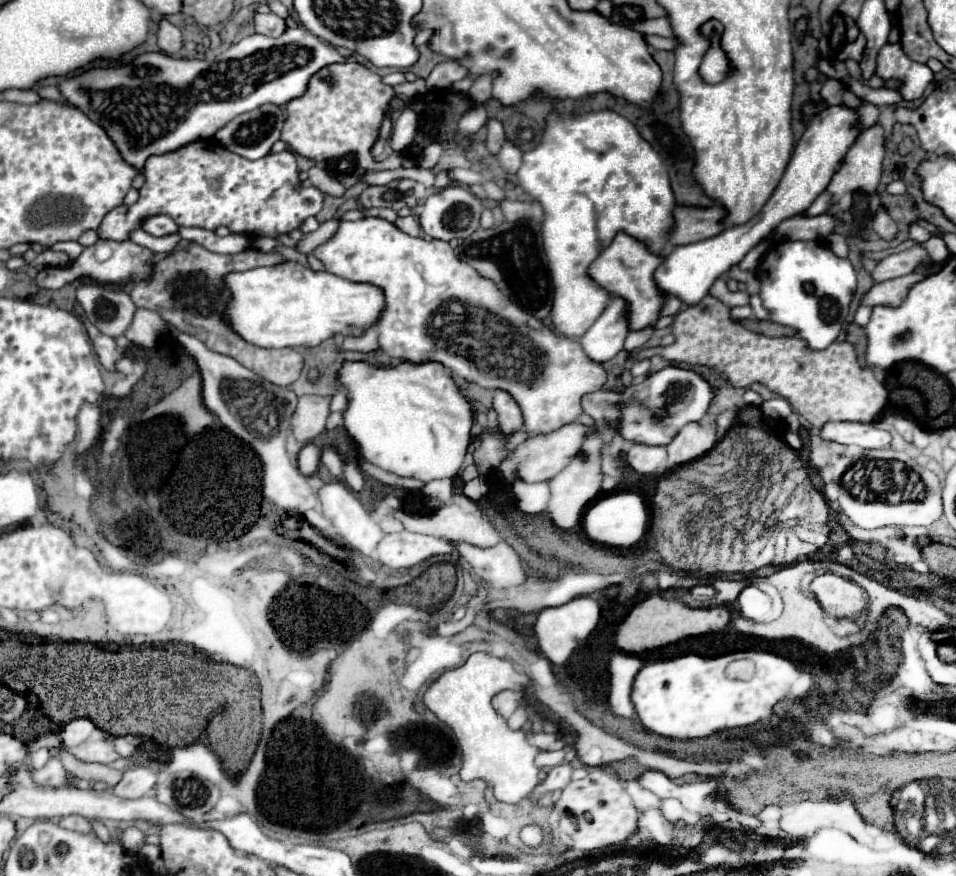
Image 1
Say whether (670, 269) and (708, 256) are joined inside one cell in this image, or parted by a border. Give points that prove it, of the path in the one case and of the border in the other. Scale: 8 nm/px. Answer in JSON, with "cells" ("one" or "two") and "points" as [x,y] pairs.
{"cells":"one","points":[[688,263]]}

